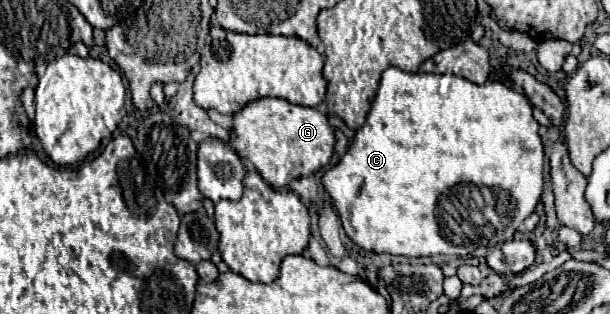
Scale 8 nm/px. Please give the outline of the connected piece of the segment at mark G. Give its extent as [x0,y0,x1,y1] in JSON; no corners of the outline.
[231,99,335,189]

